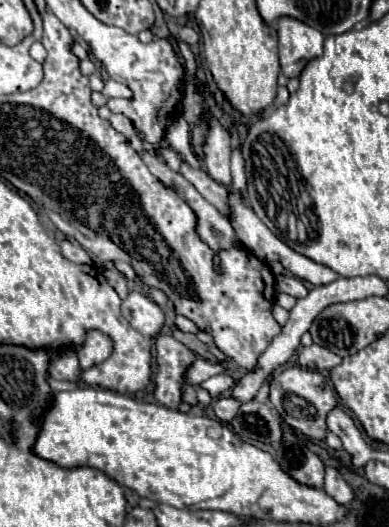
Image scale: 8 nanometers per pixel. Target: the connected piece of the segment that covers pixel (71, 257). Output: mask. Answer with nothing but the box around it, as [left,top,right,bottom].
[60,239,92,265]

